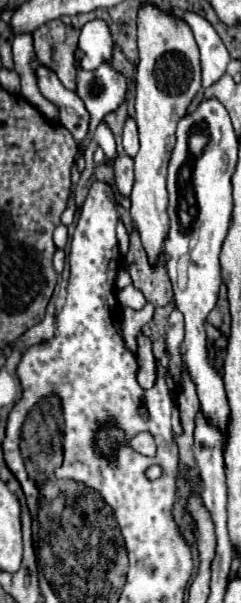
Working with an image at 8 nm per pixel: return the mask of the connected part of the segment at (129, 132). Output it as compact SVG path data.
M126 120L124 124L124 152L134 158L138 154L138 130L134 120Z

